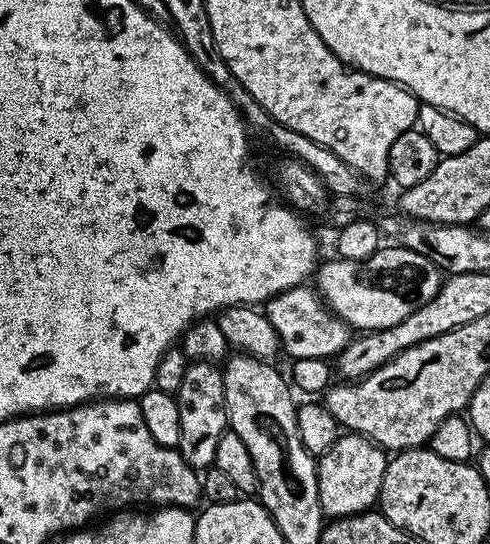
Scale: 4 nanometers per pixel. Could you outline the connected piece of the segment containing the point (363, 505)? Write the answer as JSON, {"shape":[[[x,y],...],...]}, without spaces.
{"shape":[[[340,434],[325,454],[318,456],[319,500],[324,516],[359,515],[379,502],[381,481],[385,477],[388,452],[363,435]]]}

